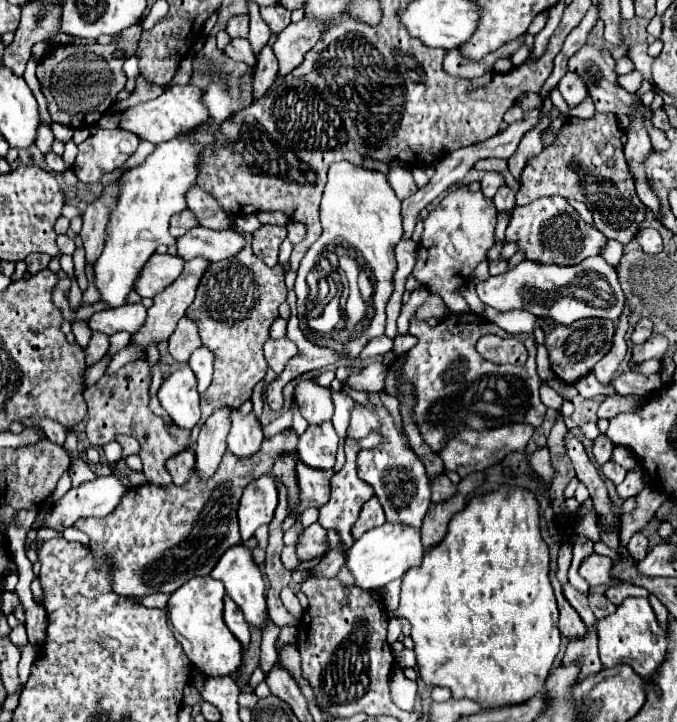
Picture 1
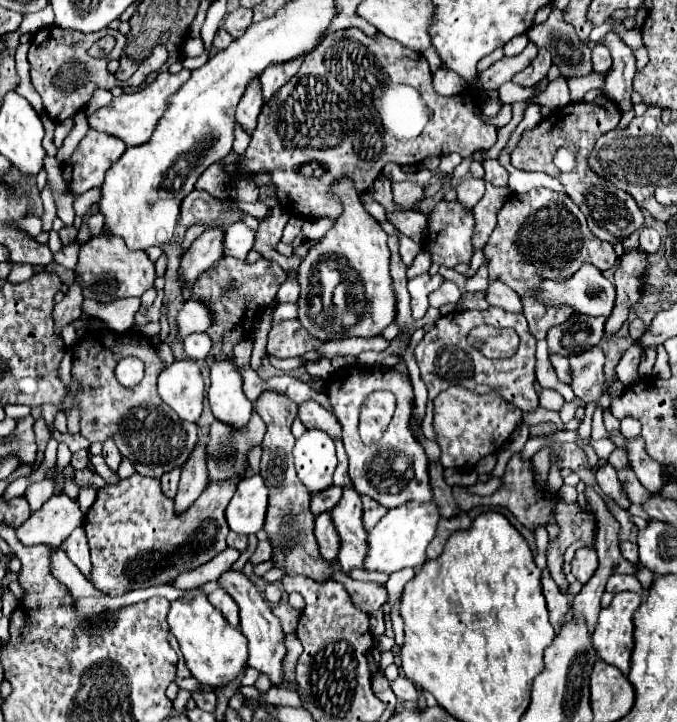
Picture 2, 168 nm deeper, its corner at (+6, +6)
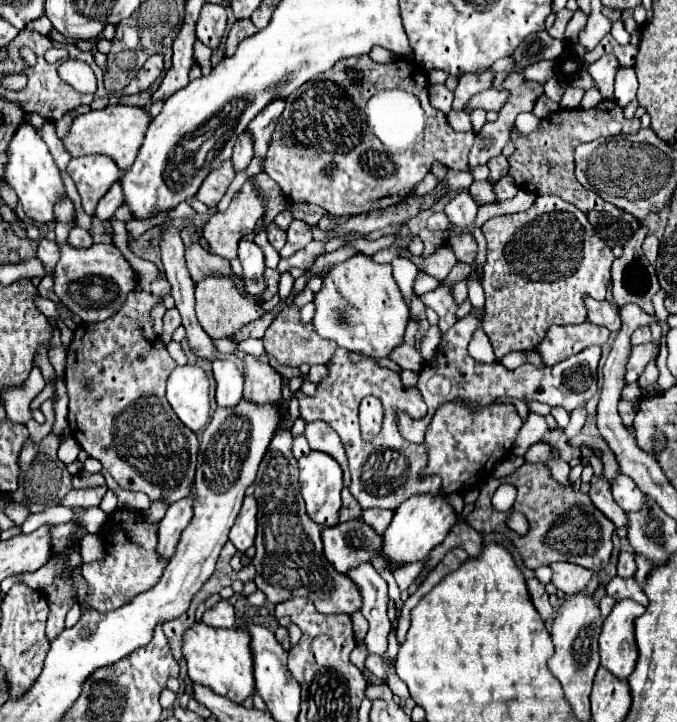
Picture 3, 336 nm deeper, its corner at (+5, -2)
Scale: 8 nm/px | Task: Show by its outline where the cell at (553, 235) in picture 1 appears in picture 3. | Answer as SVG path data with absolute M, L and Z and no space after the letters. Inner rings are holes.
M556 195L536 197L530 209L512 215L492 217L482 225L482 231L488 241L488 259L482 279L482 287L486 293L484 331L494 347L494 355L498 361L512 351L538 347L552 325L584 323L588 319L582 303L584 293L592 295L598 301L606 299L610 265L614 261L612 249L594 235L594 229L586 215L564 199Z

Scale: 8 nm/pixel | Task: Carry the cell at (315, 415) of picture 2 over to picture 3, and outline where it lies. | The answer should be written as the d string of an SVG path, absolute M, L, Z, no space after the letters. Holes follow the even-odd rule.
M314 421L314 423L306 423L304 435L308 439L308 445L314 451L324 451L328 455L332 455L342 471L344 471L344 487L350 485L350 471L348 471L348 459L346 459L346 451L342 441L338 439L338 433L334 433L334 429L328 423L322 421Z

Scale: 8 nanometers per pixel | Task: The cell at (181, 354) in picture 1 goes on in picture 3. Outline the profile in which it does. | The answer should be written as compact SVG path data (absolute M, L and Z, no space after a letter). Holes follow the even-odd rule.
M206 277L196 285L196 317L202 325L202 329L212 337L212 339L222 339L230 337L236 331L240 331L244 325L256 321L258 317L264 315L264 307L250 303L242 295L238 295L236 287L232 285L230 279L226 277Z

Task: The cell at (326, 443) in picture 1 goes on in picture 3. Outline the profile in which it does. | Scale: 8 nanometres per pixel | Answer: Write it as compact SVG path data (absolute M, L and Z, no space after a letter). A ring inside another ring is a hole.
M310 451L298 459L300 493L306 503L306 513L320 527L338 523L342 469L338 461L322 451Z

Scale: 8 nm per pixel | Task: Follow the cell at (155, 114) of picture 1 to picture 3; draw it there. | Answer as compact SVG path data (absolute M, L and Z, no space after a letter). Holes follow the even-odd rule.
M108 105L102 111L90 111L86 115L78 115L70 127L70 133L62 139L62 143L70 151L72 157L92 155L92 153L108 155L118 163L118 167L122 171L126 171L126 167L130 167L130 163L134 163L134 159L142 147L150 121L152 121L152 117L144 107Z

